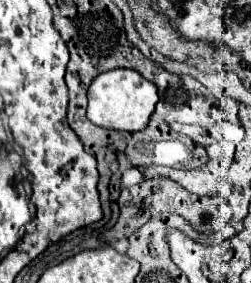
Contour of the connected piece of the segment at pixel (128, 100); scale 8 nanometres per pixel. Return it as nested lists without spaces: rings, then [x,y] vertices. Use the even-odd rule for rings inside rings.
[[[116,68],[116,70],[102,72],[92,80],[88,88],[88,118],[90,122],[102,128],[136,132],[146,128],[156,102],[158,102],[158,90],[152,82],[142,78],[136,70]]]

